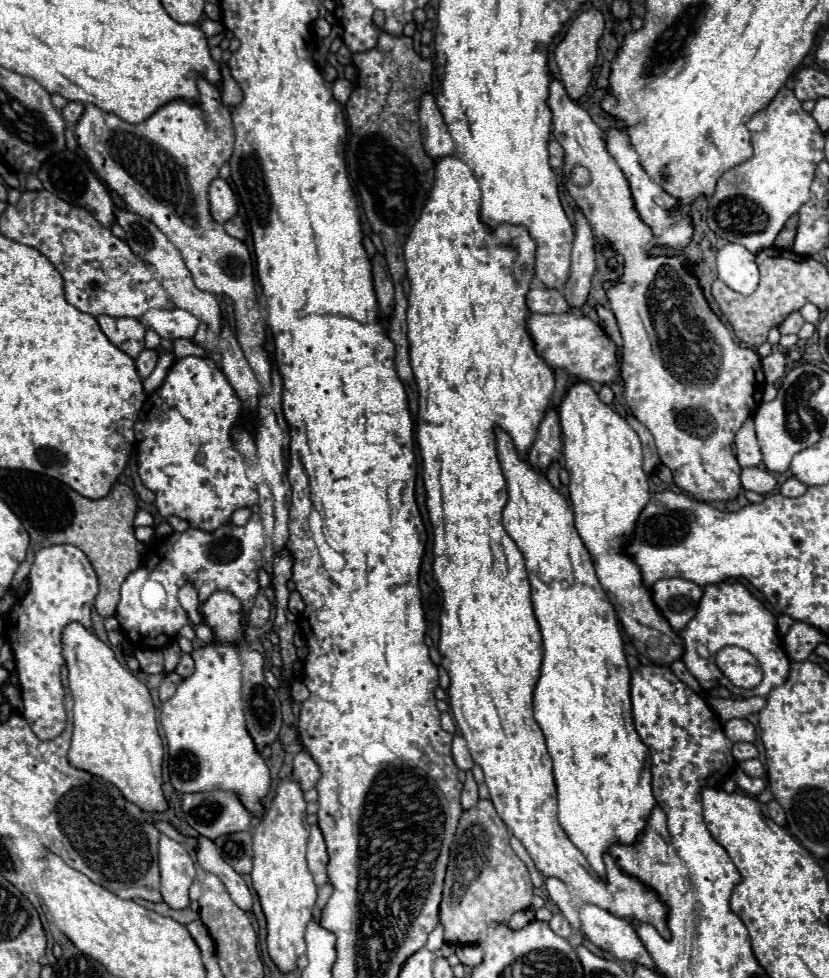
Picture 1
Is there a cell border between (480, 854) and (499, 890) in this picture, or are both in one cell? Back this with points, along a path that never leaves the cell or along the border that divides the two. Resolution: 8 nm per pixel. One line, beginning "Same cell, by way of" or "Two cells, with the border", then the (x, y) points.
Same cell, by way of (486, 873)

